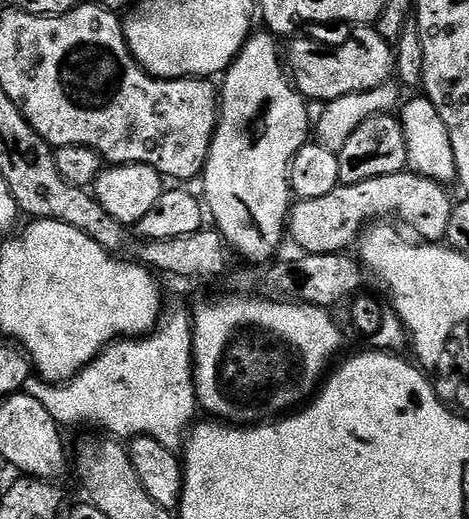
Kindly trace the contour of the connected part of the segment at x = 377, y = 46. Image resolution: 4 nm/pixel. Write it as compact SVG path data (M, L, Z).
M374 27L357 30L358 41L325 45L310 37L298 37L284 49L284 65L293 86L306 101L327 103L353 93L368 92L389 82L395 76L394 50L391 42L381 37Z

